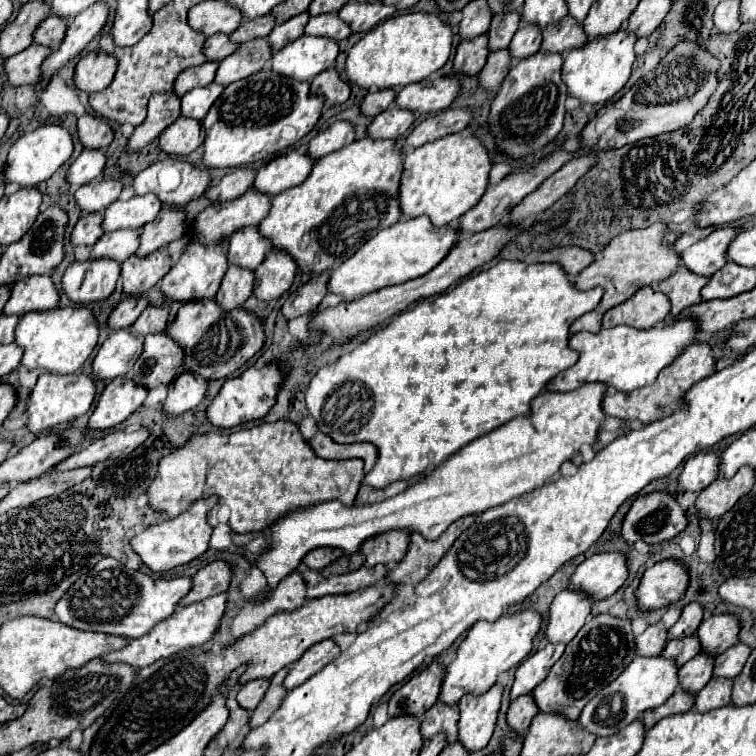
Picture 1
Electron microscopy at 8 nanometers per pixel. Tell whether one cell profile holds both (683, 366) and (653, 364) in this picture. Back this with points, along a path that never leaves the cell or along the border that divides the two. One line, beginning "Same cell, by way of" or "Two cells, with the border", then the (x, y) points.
Two cells, with the border (611, 390), (632, 392), (637, 388), (654, 384), (665, 368), (668, 368), (691, 344), (696, 343)

